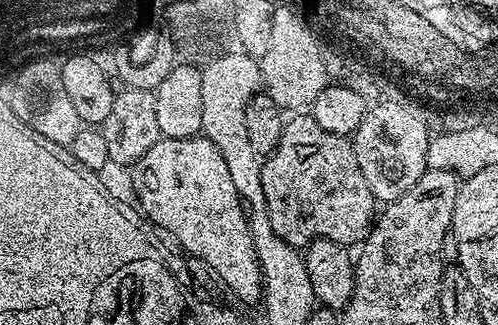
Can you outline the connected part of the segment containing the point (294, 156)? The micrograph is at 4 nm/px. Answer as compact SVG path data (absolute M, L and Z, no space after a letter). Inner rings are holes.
M295 115L295 117L286 122L283 126L283 134L277 143L277 147L273 152L266 154L263 161L263 170L261 171L261 185L265 187L265 203L269 207L269 217L273 223L273 229L277 231L283 239L289 244L296 247L306 247L316 239L324 239L327 241L336 241L348 247L358 246L367 234L371 232L372 224L377 216L377 202L373 191L369 191L369 183L365 183L365 175L361 175L361 166L357 163L357 155L355 154L355 146L347 137L337 135L333 131L325 131L325 127L321 127L321 123L317 123L317 119L310 115Z

